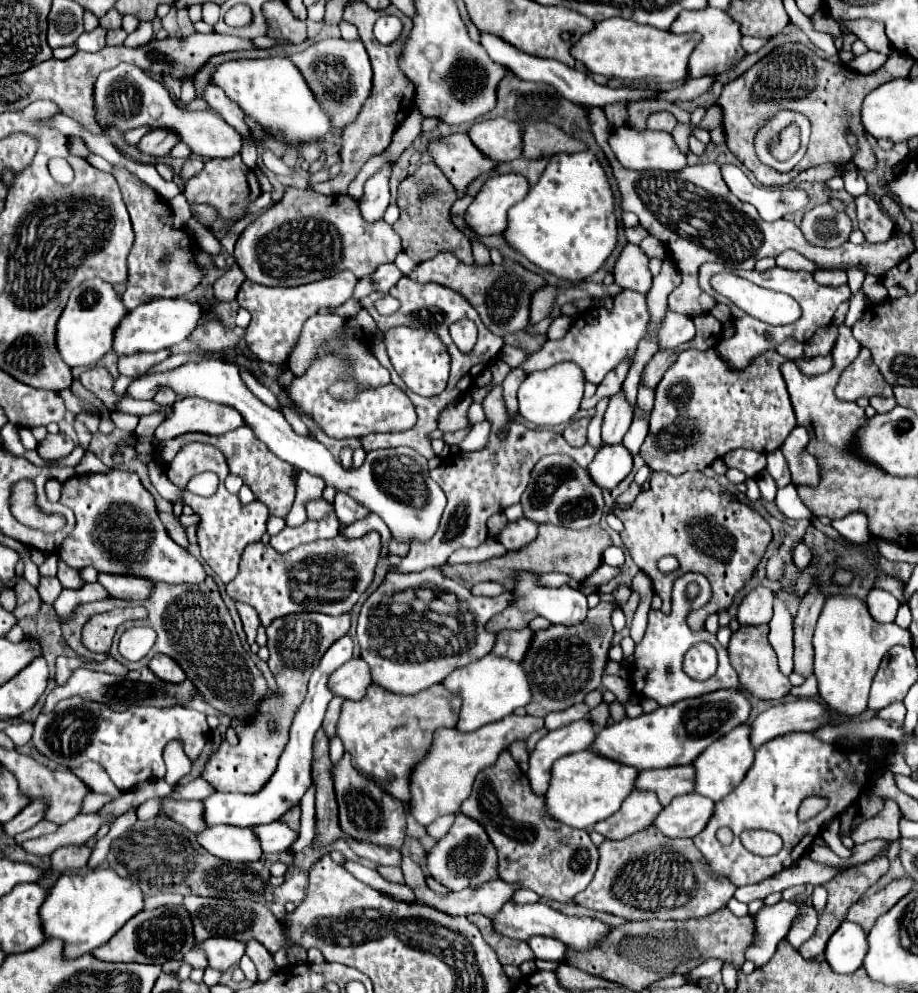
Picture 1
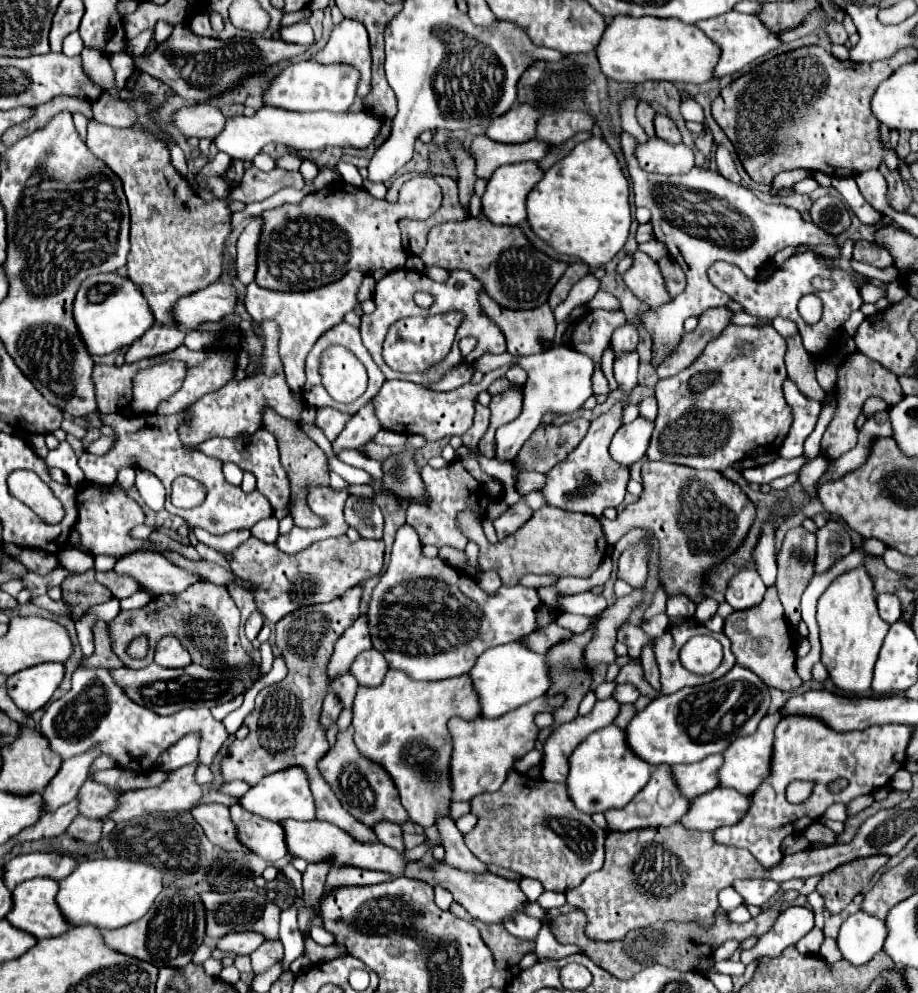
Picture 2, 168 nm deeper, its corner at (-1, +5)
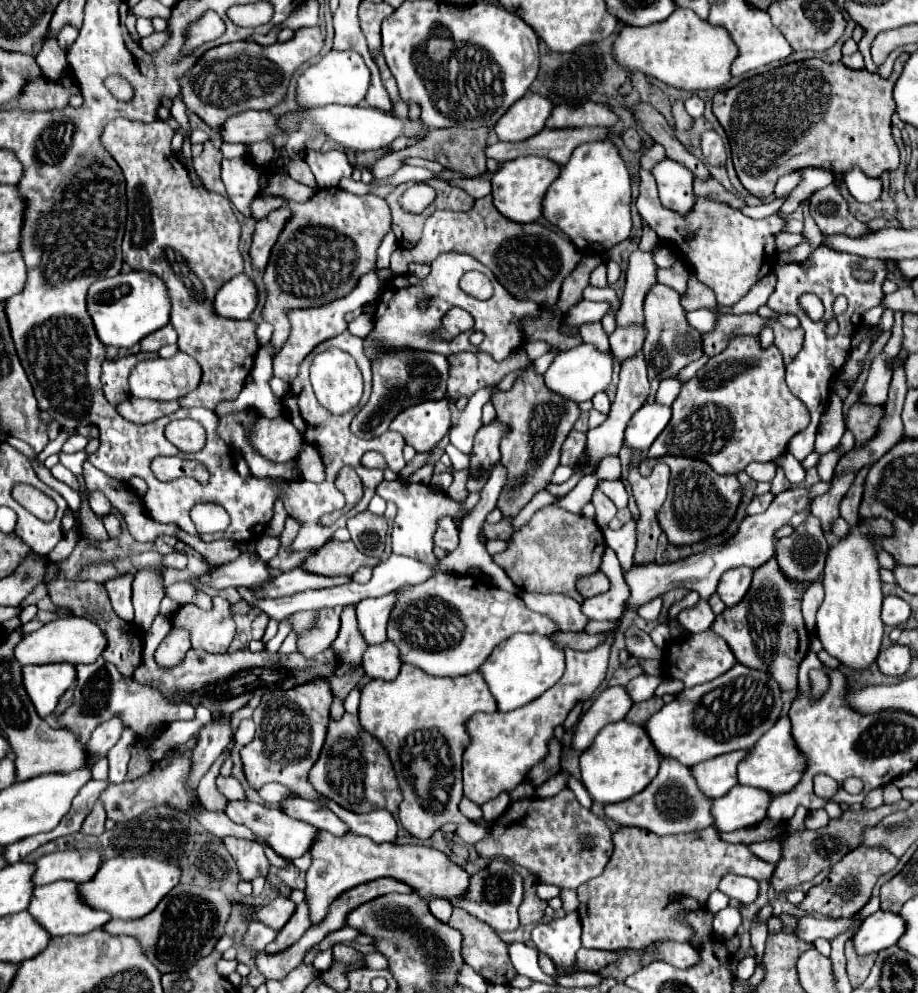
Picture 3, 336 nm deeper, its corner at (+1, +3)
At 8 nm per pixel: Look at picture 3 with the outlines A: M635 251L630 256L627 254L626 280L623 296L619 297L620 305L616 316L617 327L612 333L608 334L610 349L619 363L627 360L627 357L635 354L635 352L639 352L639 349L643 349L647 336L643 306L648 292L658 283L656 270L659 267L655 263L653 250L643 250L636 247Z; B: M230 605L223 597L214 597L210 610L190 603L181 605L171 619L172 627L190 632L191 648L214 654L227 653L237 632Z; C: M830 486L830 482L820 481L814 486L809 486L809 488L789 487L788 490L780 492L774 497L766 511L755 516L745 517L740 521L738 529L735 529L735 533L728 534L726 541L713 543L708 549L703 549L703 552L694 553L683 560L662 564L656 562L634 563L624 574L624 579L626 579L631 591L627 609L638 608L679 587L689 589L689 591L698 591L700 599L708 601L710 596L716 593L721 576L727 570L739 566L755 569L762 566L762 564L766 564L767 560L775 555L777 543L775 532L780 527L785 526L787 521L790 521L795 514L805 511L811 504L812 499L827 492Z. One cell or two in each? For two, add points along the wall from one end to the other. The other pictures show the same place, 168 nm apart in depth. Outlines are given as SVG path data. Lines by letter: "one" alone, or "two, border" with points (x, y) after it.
A: two, border (644, 323), (631, 323), (617, 327)
B: one
C: one

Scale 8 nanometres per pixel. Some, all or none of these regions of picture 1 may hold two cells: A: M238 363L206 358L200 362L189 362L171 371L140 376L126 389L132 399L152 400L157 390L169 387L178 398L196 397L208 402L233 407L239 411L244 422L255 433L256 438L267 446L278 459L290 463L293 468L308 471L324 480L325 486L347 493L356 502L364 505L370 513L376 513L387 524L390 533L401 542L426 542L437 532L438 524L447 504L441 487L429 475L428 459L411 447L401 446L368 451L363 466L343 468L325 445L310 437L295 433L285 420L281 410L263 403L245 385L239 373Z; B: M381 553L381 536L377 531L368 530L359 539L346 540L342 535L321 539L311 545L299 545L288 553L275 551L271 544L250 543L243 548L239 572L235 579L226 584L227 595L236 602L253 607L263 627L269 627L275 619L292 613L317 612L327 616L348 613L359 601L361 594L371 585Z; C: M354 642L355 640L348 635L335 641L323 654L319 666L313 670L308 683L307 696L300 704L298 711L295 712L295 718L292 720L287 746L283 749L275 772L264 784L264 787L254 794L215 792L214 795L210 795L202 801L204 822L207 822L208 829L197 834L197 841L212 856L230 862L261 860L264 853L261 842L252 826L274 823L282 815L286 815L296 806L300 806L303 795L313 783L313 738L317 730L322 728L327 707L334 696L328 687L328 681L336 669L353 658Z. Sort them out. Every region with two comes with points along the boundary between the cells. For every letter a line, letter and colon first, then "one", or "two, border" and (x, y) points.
A: one
B: one
C: two, border (208, 827), (224, 823), (251, 828)

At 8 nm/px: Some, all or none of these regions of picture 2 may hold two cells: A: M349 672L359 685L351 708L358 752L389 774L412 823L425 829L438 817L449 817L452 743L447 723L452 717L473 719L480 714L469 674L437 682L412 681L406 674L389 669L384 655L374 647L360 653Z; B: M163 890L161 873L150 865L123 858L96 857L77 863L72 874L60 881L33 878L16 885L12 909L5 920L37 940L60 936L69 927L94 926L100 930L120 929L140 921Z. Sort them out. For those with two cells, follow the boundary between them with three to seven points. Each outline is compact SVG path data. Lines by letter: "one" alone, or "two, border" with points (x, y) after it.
A: two, border (389, 669), (377, 685), (359, 686)
B: two, border (58, 881), (55, 904), (69, 926)

